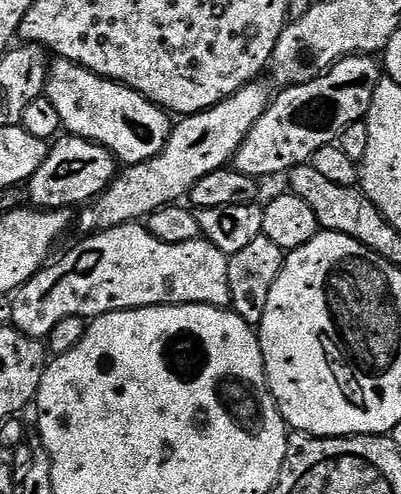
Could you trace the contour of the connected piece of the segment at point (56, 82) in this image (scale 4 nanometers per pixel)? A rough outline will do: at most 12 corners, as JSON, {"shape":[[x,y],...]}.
{"shape":[[74,61],[45,96],[70,136],[124,166],[171,137],[167,110]]}

